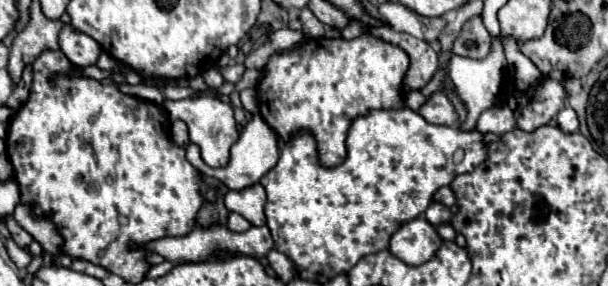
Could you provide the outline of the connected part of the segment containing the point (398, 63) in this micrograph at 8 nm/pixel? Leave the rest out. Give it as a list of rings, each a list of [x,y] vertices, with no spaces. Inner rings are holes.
[[[362,35],[356,39],[308,39],[298,49],[272,55],[262,69],[262,79],[258,81],[258,107],[264,121],[274,129],[282,141],[290,141],[302,131],[308,131],[316,139],[320,165],[332,169],[340,165],[346,157],[346,133],[352,121],[360,115],[368,115],[374,109],[402,109],[404,107],[404,75],[408,71],[410,59],[398,45],[386,43],[374,35]]]

